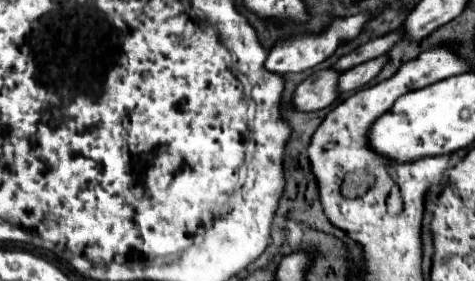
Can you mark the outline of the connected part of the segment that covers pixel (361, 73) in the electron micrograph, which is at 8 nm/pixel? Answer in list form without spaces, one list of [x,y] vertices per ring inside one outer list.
[[[382,55],[382,57],[370,59],[366,63],[360,63],[358,67],[352,67],[346,73],[342,73],[340,75],[340,93],[350,93],[350,91],[356,91],[356,89],[368,85],[382,71],[382,67],[386,65],[386,59],[388,57]]]

